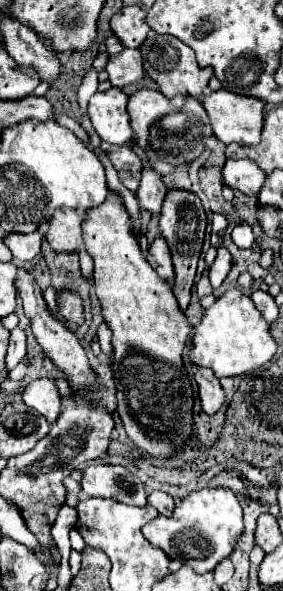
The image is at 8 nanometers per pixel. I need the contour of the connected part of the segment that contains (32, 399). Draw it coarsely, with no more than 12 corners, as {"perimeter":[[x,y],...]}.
{"perimeter":[[53,378],[23,388],[23,402],[53,424],[61,412]]}

